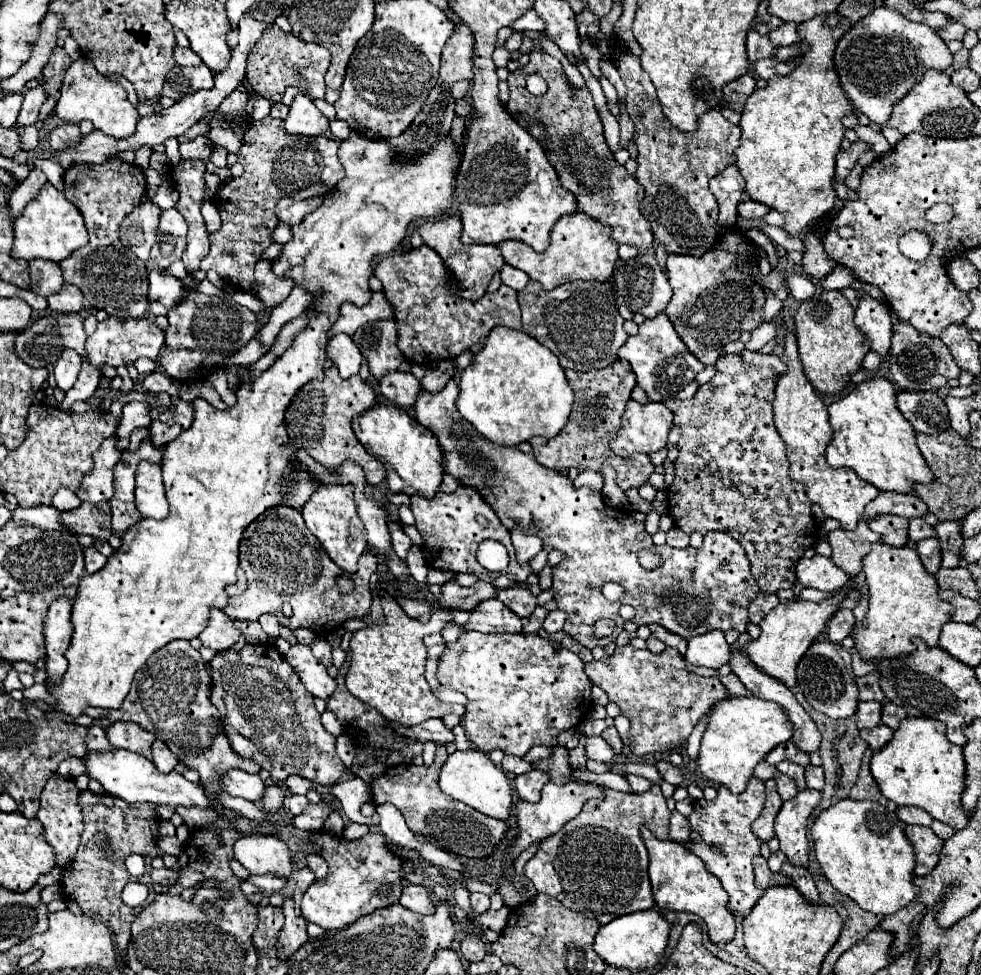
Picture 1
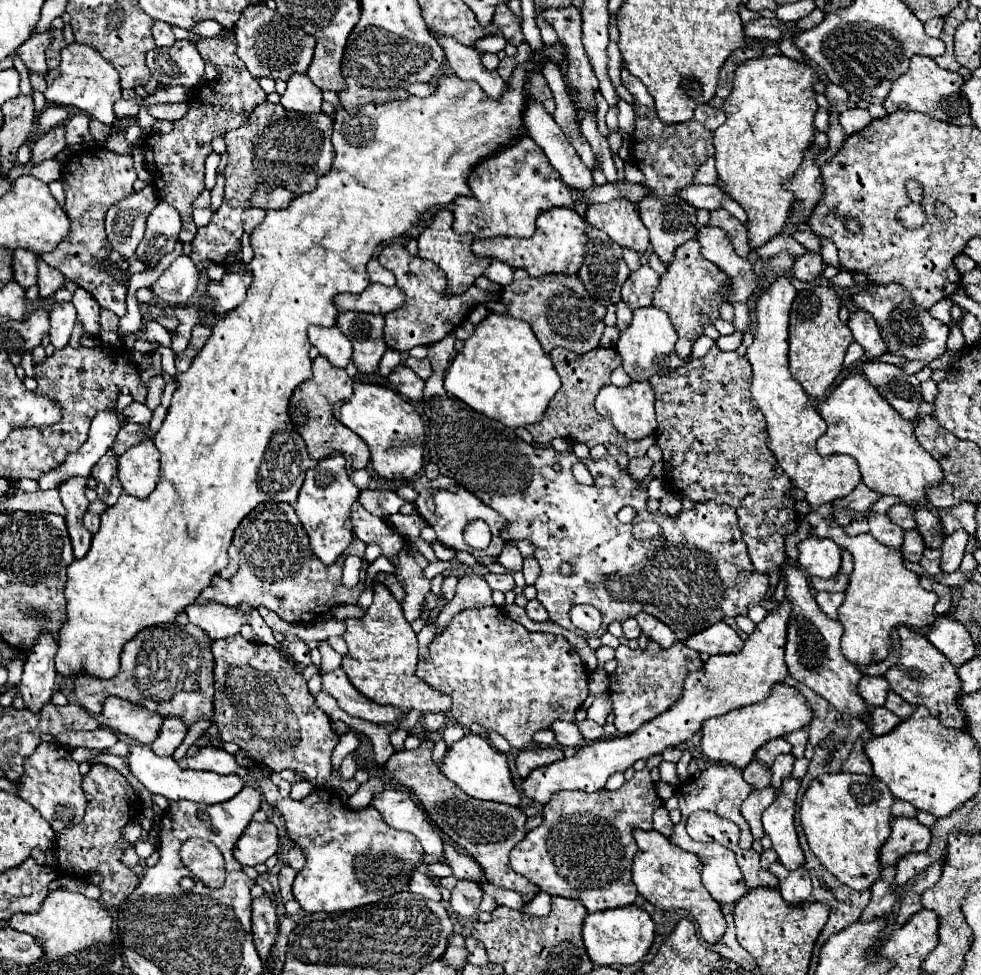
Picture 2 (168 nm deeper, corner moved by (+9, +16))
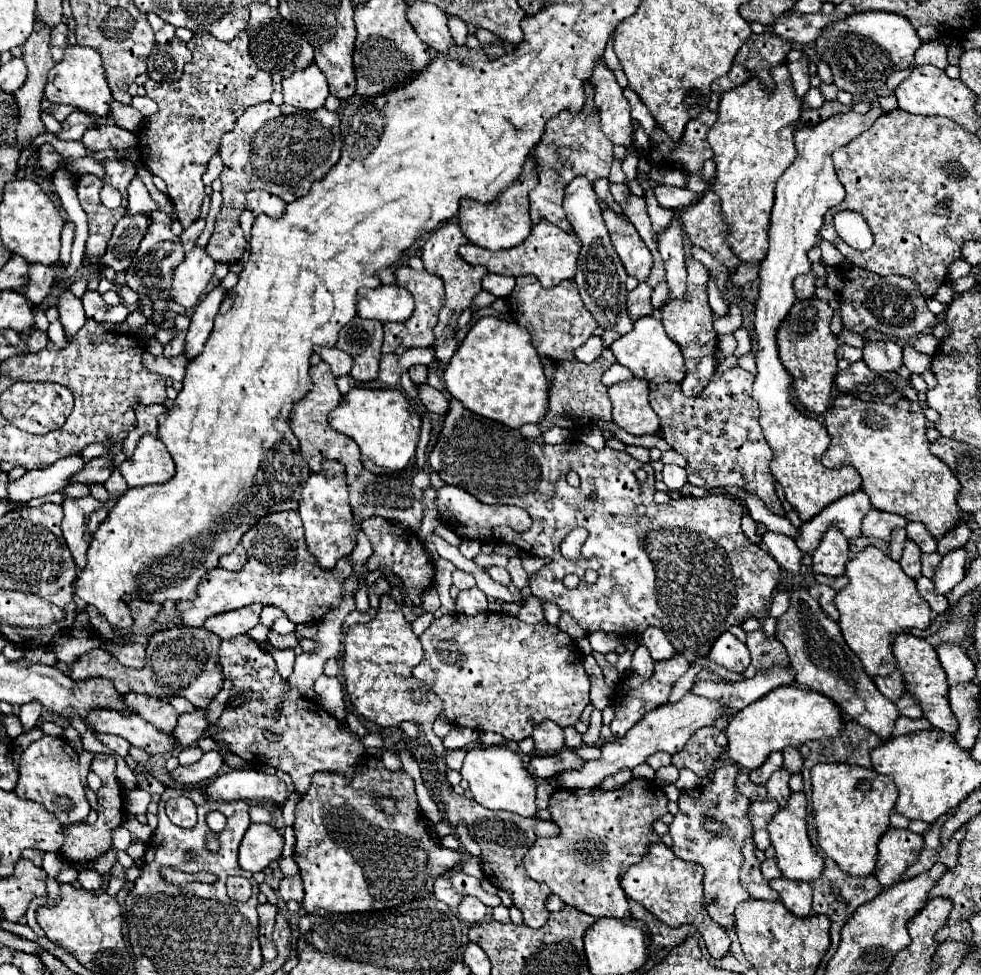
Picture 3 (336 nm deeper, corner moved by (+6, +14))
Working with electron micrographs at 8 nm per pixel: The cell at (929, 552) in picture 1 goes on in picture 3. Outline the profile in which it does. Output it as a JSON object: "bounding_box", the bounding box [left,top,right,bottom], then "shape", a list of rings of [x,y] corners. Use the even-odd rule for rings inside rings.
{"bounding_box":[899,540,921,578],"shape":[[[911,540],[905,542],[905,550],[903,550],[899,564],[901,564],[903,572],[909,574],[911,578],[921,576],[921,550],[919,550],[919,546],[915,546],[915,542],[911,542]]]}

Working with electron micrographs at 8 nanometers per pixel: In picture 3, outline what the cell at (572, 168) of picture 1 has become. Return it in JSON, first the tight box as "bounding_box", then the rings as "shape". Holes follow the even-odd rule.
{"bounding_box":[603,210,653,282],"shape":[[[605,210],[603,220],[627,274],[639,278],[639,282],[645,282],[651,272],[653,260],[651,260],[649,248],[639,238],[635,226],[631,226],[627,218],[623,218],[621,214],[615,214],[613,210]]]}

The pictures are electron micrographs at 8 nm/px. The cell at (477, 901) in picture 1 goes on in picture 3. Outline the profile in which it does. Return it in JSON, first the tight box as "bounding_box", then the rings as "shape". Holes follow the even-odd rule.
{"bounding_box":[457,896,487,924],"shape":[[[465,896],[463,902],[457,906],[457,914],[459,918],[471,922],[471,924],[477,924],[477,922],[483,922],[485,914],[487,914],[487,908],[483,906],[483,902],[475,896]]]}

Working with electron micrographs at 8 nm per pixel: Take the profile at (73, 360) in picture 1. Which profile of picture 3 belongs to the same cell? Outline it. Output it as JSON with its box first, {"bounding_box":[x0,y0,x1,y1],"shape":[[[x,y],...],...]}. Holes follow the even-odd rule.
{"bounding_box":[57,290,87,336],"shape":[[[65,290],[59,298],[59,304],[57,304],[57,310],[59,310],[59,322],[63,324],[63,330],[67,336],[75,334],[87,320],[85,312],[83,312],[83,304],[79,298],[75,298],[69,290]]]}

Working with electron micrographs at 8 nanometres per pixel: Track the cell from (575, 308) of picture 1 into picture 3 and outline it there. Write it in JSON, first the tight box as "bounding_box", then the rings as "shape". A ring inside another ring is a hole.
{"bounding_box":[509,274,597,362],"shape":[[[531,274],[519,276],[517,286],[509,296],[509,306],[511,306],[513,320],[529,330],[531,342],[537,348],[539,356],[545,356],[555,362],[559,354],[561,354],[561,360],[569,360],[573,346],[583,346],[597,328],[595,320],[591,318],[591,312],[583,306],[575,280],[563,280],[559,286],[553,286],[547,290],[539,284],[535,276]]]}

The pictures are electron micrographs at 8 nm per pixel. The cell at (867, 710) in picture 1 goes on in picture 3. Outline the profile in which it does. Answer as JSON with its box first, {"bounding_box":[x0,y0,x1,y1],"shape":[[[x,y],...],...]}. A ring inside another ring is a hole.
{"bounding_box":[873,672,905,702],"shape":[[[893,672],[893,674],[883,676],[883,678],[877,676],[877,678],[873,678],[873,682],[881,690],[881,694],[887,700],[891,700],[891,702],[897,702],[901,698],[903,690],[905,690],[905,682],[903,682],[903,678],[901,678],[899,672]]]}

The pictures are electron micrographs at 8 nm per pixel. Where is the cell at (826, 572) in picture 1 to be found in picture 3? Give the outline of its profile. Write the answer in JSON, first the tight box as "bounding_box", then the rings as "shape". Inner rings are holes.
{"bounding_box":[813,528,849,576],"shape":[[[829,528],[821,544],[813,552],[813,570],[825,576],[843,576],[847,560],[849,560],[847,538],[837,528]]]}

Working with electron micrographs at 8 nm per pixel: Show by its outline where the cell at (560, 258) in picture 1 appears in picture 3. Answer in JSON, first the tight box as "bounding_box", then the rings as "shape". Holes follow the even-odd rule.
{"bounding_box":[459,222,581,288],"shape":[[[539,222],[539,224],[533,226],[531,236],[523,244],[519,244],[515,248],[491,252],[487,248],[479,248],[475,244],[465,244],[465,246],[459,248],[459,254],[469,264],[483,264],[489,272],[505,274],[505,276],[533,274],[533,276],[539,278],[543,288],[553,288],[561,280],[567,280],[567,278],[575,276],[579,250],[581,250],[581,246],[579,246],[579,238],[577,238],[575,232],[565,232],[565,230],[557,228],[551,222]]]}

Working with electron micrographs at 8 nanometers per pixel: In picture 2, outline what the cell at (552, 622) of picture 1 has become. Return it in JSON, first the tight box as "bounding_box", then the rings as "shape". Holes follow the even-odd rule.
{"bounding_box":[526,598,548,622],"shape":[[[534,598],[534,600],[528,600],[528,604],[526,604],[526,614],[528,614],[528,618],[530,620],[534,620],[534,622],[546,622],[548,620],[548,612],[544,610],[544,606]]]}

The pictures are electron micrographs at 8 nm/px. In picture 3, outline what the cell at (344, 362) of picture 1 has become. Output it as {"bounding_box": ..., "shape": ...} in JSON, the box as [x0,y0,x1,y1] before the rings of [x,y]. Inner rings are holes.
{"bounding_box":[313,346,353,378],"shape":[[[315,346],[313,350],[321,356],[321,360],[325,360],[325,362],[331,366],[331,372],[333,372],[337,378],[351,372],[351,368],[353,368],[353,358],[351,358],[351,354],[347,354],[345,350],[339,350],[339,348],[321,348],[321,346]]]}

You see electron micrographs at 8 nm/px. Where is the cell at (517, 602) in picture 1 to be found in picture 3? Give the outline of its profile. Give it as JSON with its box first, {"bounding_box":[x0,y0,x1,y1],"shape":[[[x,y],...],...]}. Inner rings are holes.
{"bounding_box":[487,566,511,586],"shape":[[[489,566],[487,568],[487,572],[489,572],[489,576],[495,580],[495,582],[499,582],[499,584],[503,584],[503,586],[509,586],[511,584],[511,578],[509,578],[509,572],[505,570],[505,568],[497,568],[497,566]]]}

